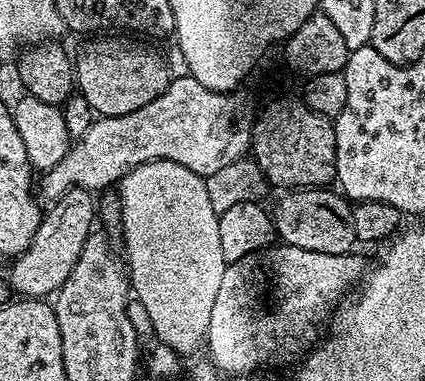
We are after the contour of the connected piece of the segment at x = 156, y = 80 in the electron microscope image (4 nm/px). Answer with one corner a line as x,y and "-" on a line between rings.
98,36
74,56
75,85
99,117
130,114
152,102
167,89
171,75
165,55
147,43
127,36

